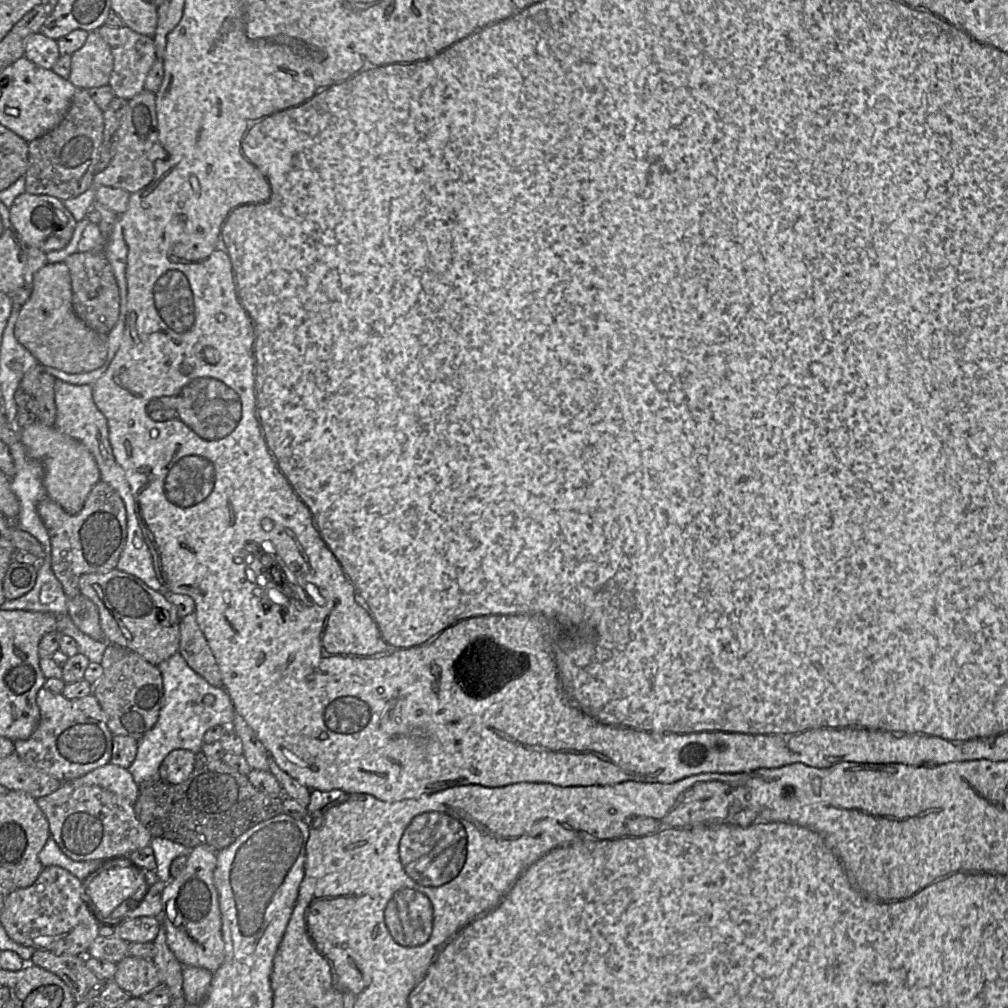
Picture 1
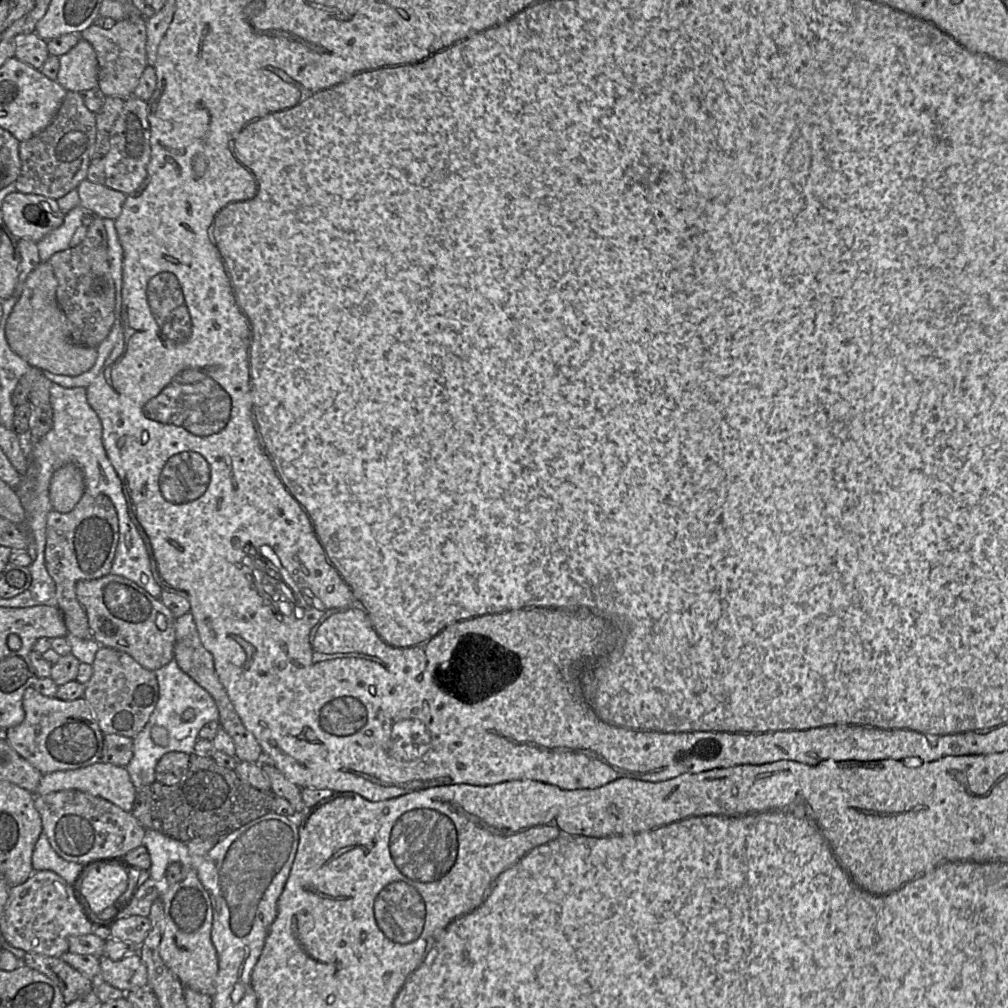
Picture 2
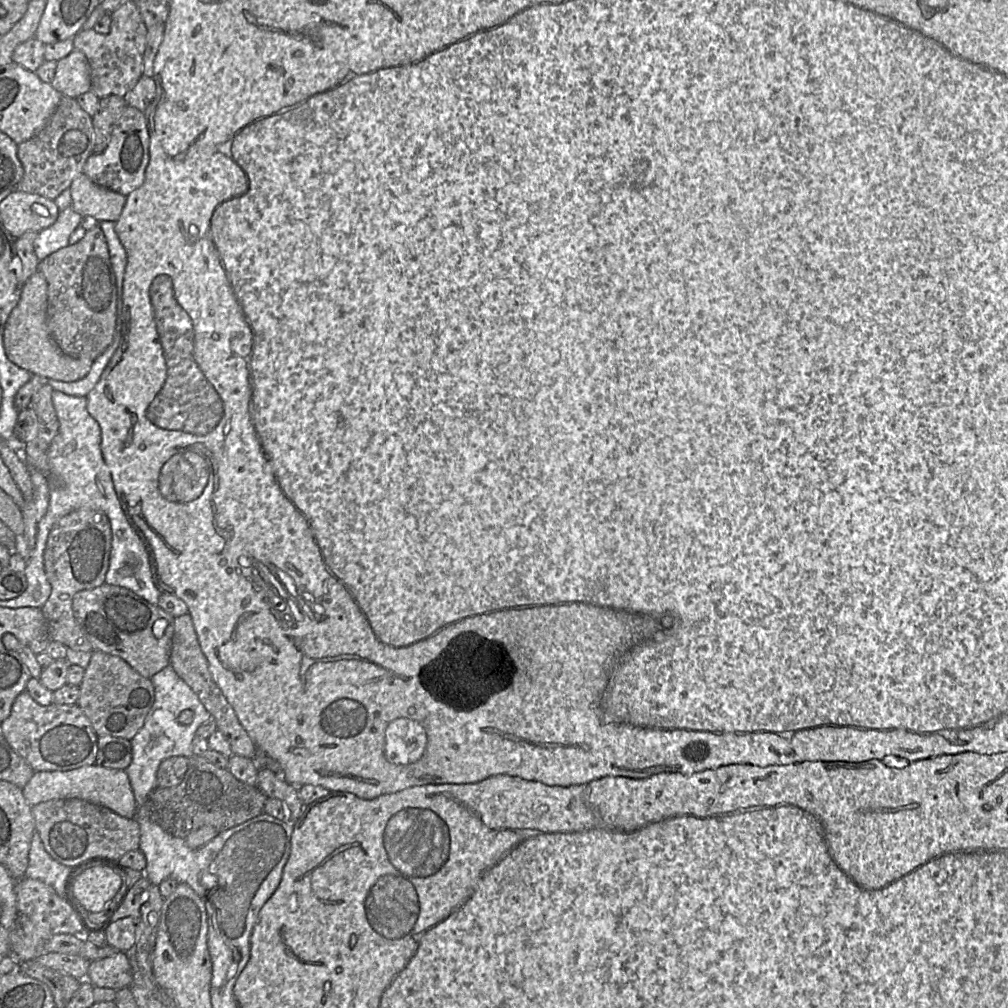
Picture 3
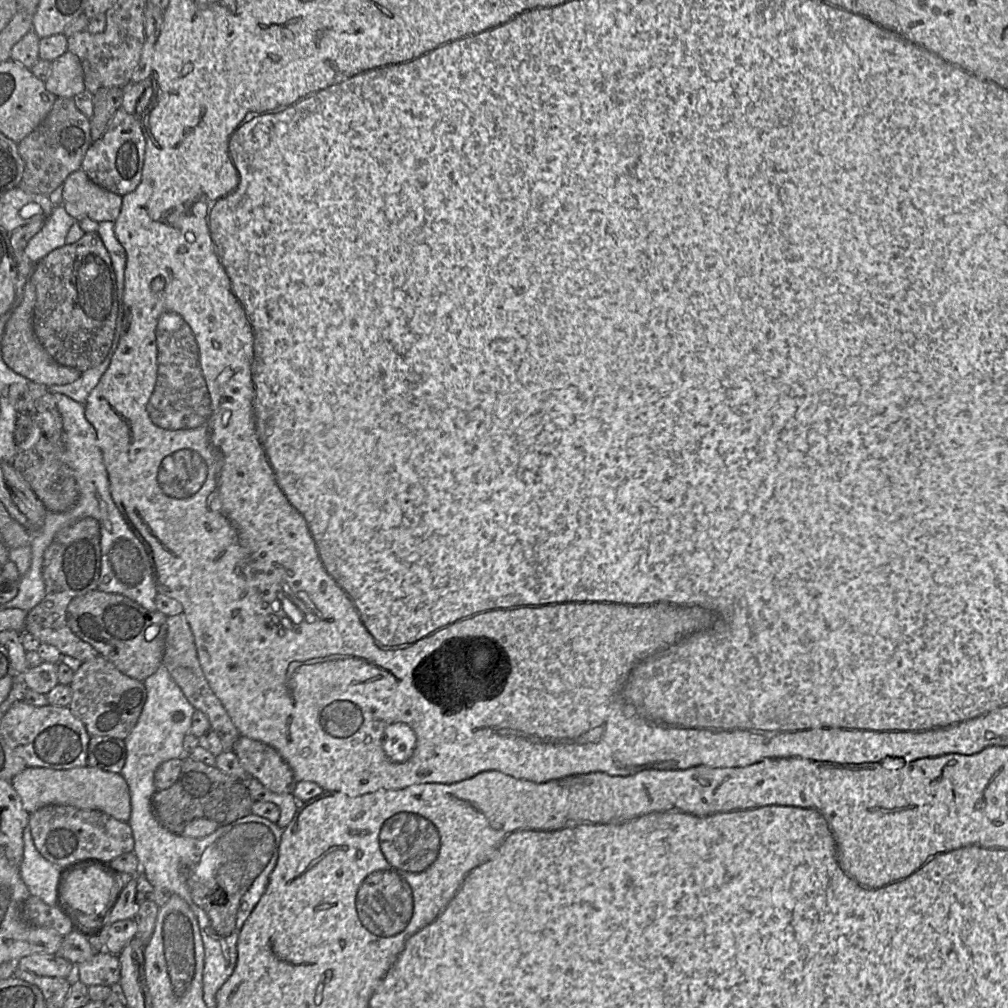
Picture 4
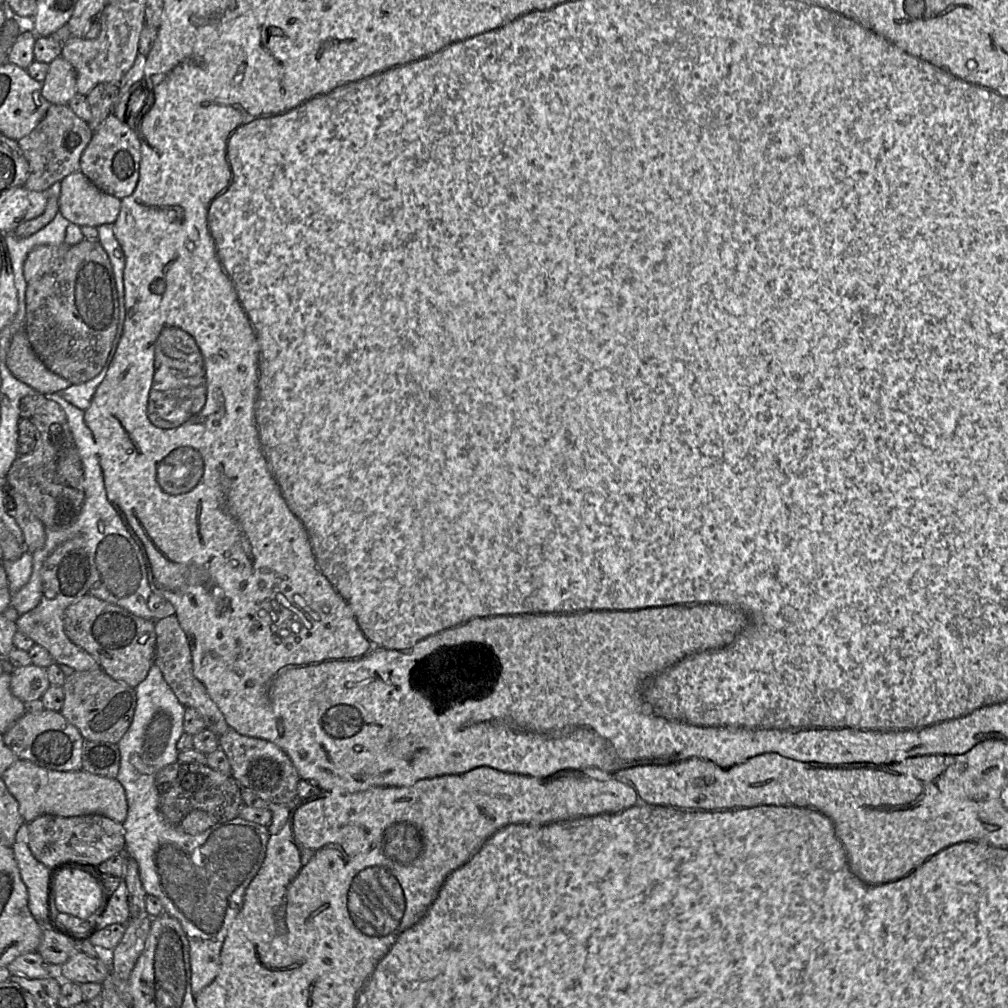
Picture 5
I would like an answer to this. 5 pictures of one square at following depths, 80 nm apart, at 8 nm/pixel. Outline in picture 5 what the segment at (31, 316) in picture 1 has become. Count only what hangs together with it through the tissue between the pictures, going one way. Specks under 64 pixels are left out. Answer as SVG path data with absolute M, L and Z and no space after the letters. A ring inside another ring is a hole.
M24 329L12 337L6 366L17 380L43 395L56 393L72 385L43 364L33 351Z

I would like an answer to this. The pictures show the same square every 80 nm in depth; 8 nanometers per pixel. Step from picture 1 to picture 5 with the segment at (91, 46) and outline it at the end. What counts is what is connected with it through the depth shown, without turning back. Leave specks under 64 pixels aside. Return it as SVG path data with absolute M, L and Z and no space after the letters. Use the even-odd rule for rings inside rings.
M59 56L49 64L42 82L42 95L51 104L68 105L76 94L76 71L66 59Z

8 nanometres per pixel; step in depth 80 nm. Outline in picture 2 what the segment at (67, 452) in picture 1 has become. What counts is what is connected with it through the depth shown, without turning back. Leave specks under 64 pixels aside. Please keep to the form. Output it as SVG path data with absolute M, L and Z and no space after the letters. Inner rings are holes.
M67 464L54 472L50 481L49 497L55 511L69 513L84 493L84 475L79 467Z

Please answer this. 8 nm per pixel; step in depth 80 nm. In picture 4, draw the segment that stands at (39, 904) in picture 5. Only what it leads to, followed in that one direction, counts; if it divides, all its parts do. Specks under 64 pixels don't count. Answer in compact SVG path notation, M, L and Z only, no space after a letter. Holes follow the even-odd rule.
M28 826L24 829L23 841L23 860L18 869L23 881L29 889L30 895L39 897L48 905L56 905L60 899L59 887L64 880L66 870L69 868L66 867L64 870L62 870L60 866L49 862L41 855L33 842L33 838Z

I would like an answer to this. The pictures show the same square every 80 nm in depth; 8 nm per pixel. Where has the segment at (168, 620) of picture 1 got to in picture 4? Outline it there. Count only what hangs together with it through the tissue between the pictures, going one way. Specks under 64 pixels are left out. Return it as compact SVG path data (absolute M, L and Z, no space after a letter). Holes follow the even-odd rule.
M95 589L69 603L66 619L77 637L131 678L143 682L162 664L167 616L158 610L149 611L126 596Z

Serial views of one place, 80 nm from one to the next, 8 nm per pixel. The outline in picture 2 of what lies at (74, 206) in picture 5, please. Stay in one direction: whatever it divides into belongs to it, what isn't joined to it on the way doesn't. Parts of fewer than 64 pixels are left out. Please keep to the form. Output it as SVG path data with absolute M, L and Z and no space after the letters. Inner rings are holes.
M84 179L76 190L80 200L79 206L85 212L112 220L118 218L126 196L129 195L102 184L93 183L88 179Z

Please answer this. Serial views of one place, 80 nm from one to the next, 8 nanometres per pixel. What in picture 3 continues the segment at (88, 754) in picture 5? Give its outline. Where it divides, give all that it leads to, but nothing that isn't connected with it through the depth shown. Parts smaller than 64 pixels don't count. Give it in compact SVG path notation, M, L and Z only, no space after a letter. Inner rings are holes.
M110 735L98 736L95 764L125 770L132 760L132 746L128 739Z

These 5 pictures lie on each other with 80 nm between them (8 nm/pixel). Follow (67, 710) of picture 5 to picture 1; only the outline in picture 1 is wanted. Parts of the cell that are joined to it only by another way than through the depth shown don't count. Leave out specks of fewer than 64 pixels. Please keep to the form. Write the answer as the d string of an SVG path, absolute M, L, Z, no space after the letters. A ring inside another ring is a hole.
M108 644L100 663L103 674L93 685L92 694L105 714L107 726L113 735L131 736L139 741L158 721L164 698L162 674L157 666L150 664L136 652L116 644Z

